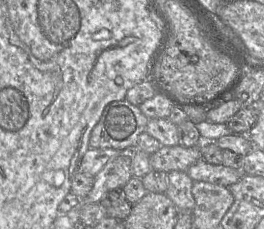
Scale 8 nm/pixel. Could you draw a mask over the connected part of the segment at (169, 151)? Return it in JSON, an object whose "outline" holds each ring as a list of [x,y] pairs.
{"outline":[[[201,145],[193,147],[161,146],[150,156],[150,165],[153,170],[163,171],[167,174],[171,171],[185,171],[202,158]]]}

